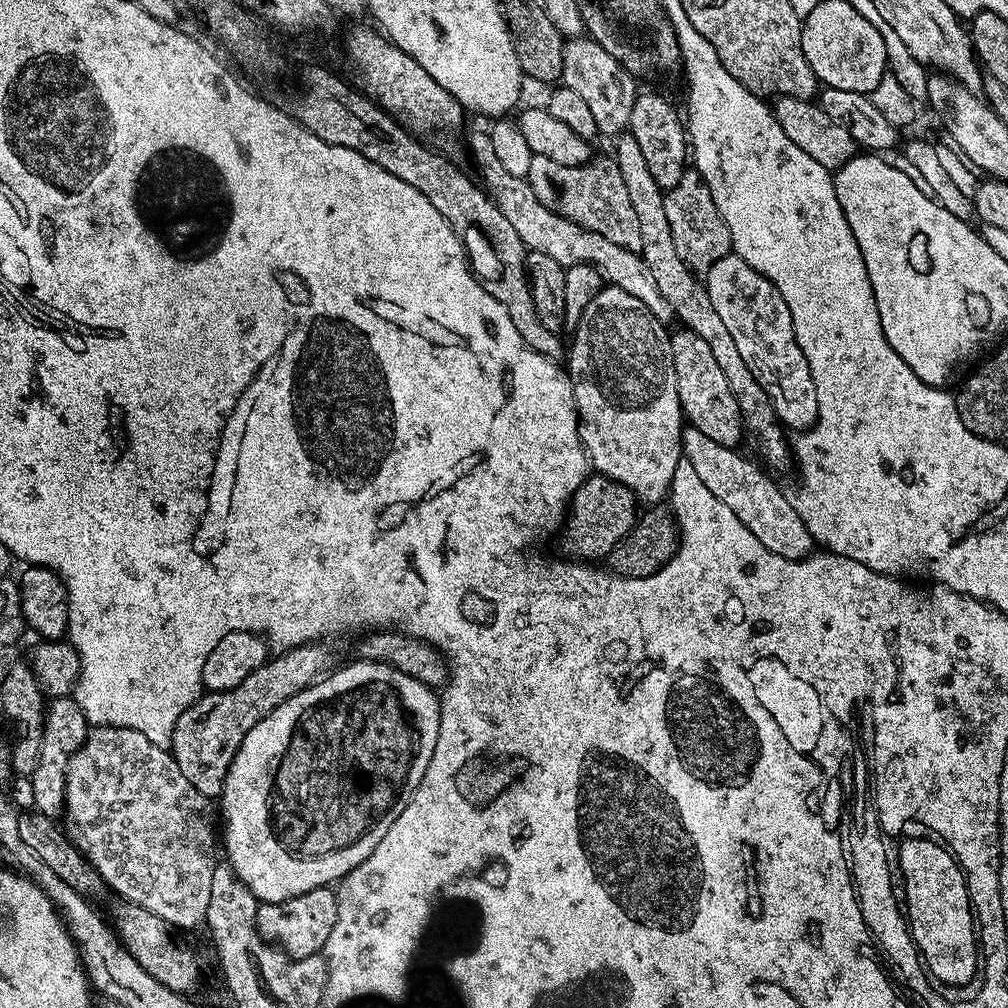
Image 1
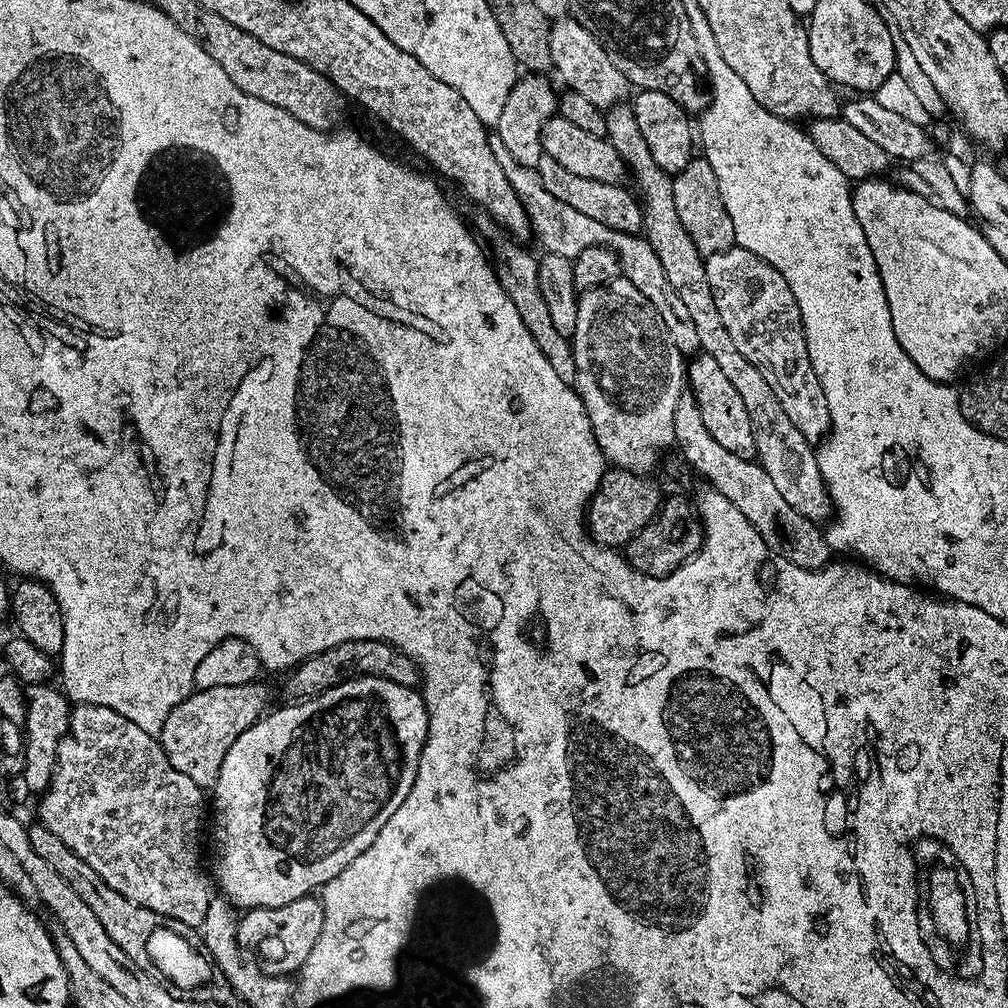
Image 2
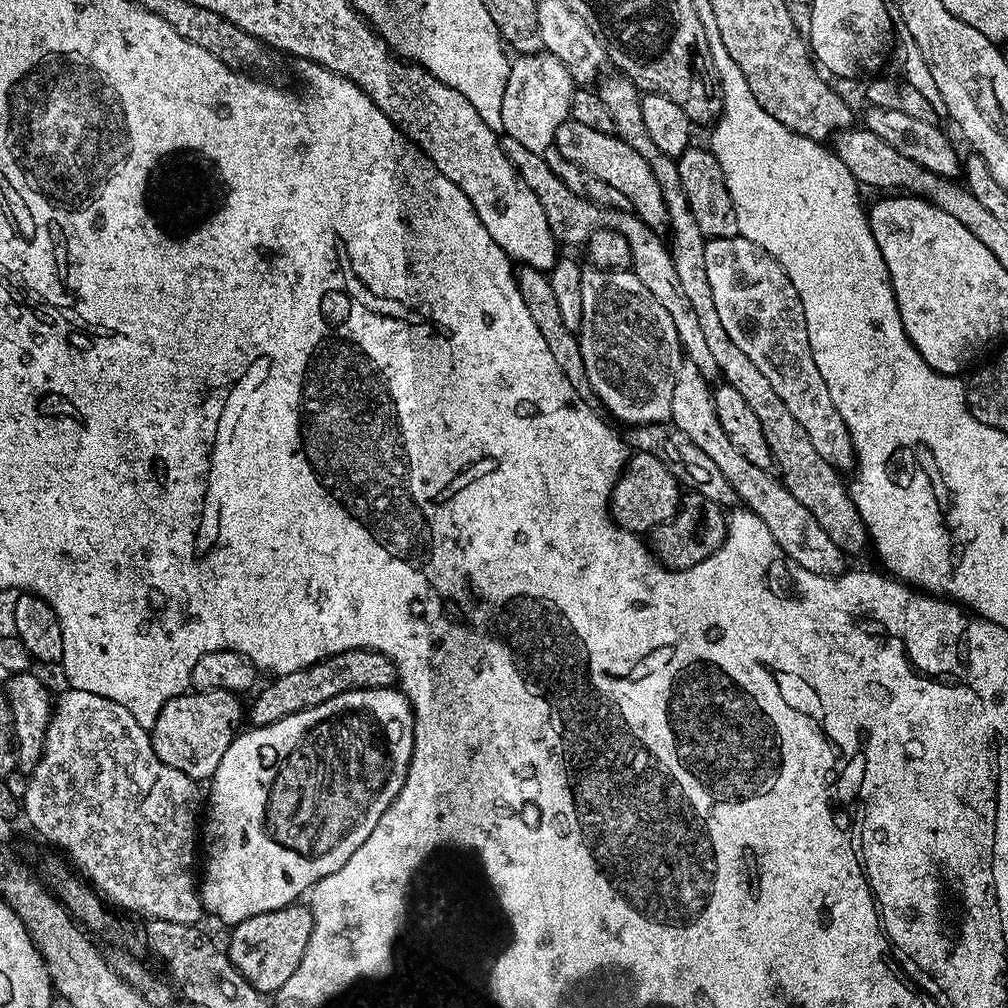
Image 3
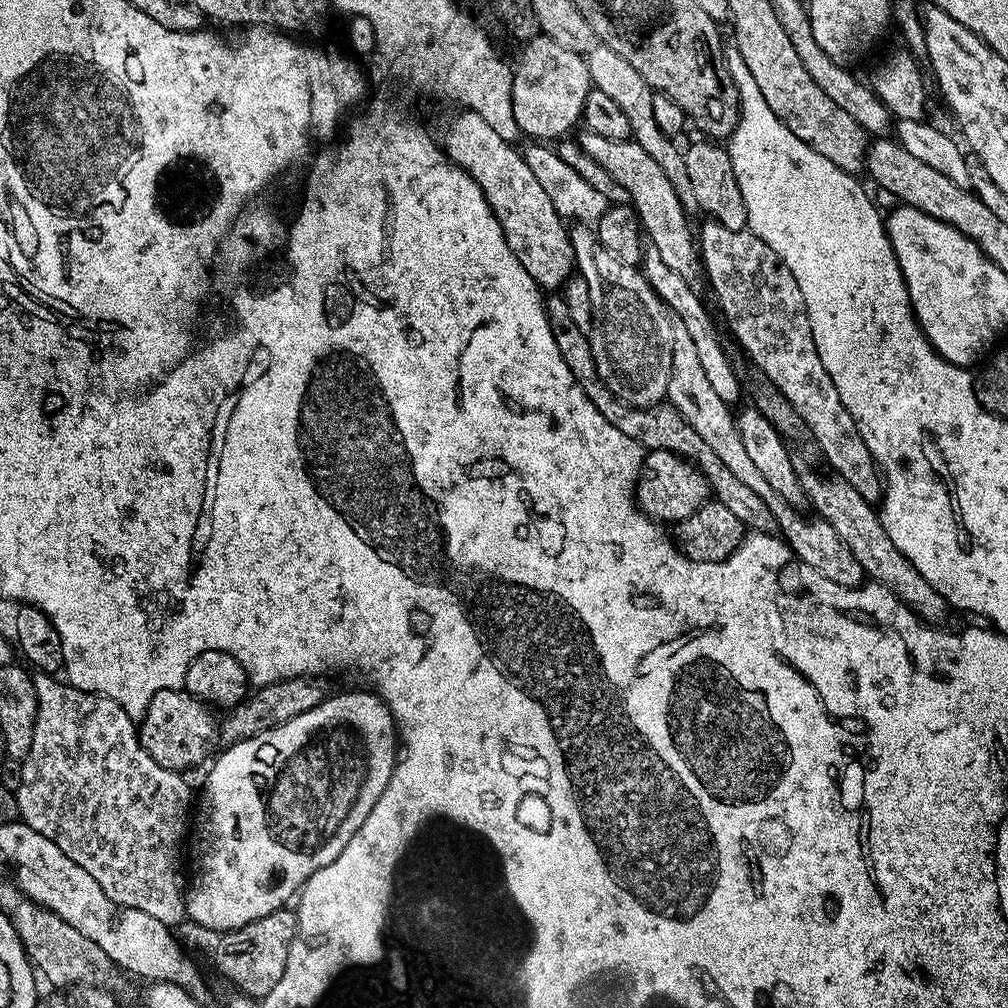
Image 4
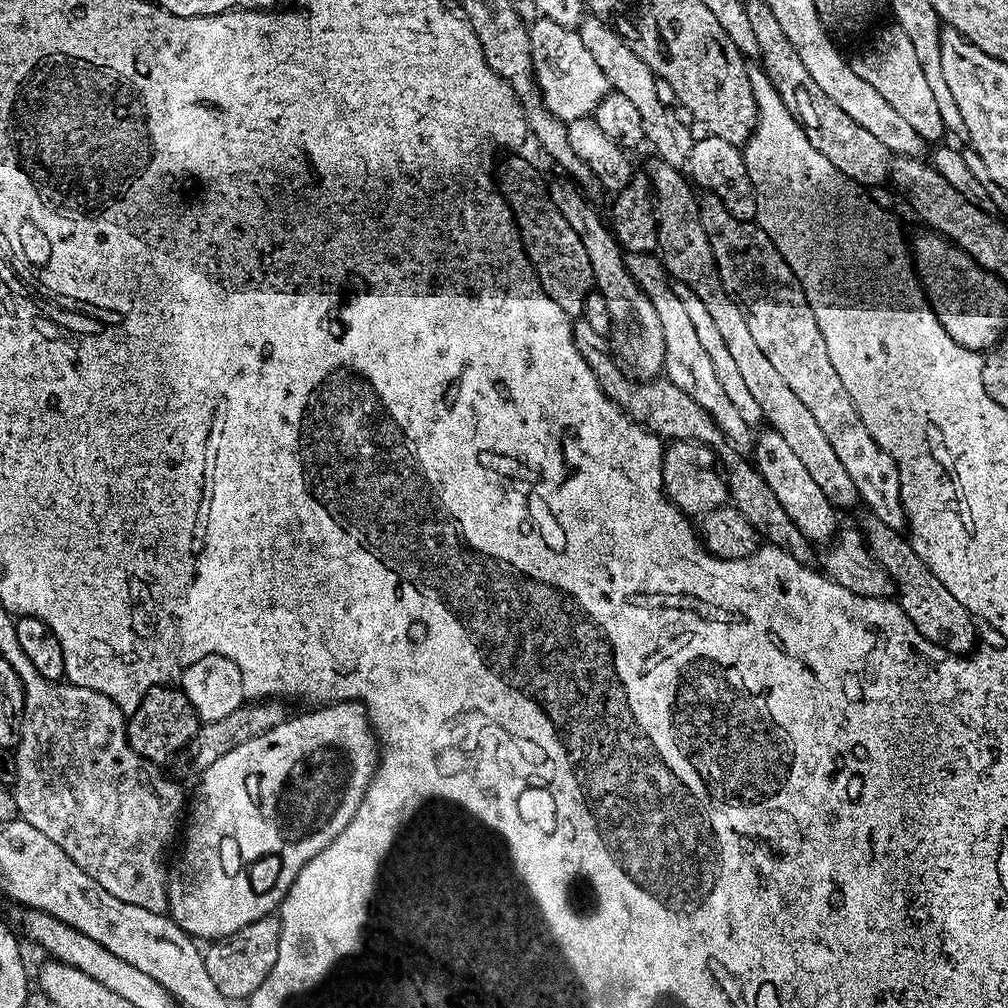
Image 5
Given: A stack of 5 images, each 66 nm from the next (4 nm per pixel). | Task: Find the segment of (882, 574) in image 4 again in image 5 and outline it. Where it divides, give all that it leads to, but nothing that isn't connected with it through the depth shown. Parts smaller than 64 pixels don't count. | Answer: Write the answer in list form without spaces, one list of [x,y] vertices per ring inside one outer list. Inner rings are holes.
[[[865,511],[863,515],[858,528],[864,543],[892,580],[899,606],[908,615],[910,622],[914,622],[914,626],[923,634],[925,640],[937,644],[939,648],[953,654],[967,654],[973,651],[978,644],[975,628],[977,625],[966,606],[962,606],[962,602],[958,602],[958,598],[954,598],[954,594],[950,594],[950,590],[946,590],[946,586],[942,586],[942,582],[934,578],[934,574],[918,558],[918,554],[914,554],[911,543],[905,537],[903,540],[897,529],[886,527],[872,512]]]

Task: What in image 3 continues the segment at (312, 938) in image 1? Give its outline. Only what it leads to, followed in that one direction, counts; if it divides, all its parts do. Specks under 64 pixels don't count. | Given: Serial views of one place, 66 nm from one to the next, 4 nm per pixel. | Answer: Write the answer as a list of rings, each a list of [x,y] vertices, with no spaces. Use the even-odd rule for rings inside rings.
[[[303,903],[287,904],[284,908],[270,910],[262,914],[254,914],[254,918],[246,918],[241,924],[235,925],[228,936],[226,951],[228,960],[239,970],[242,978],[250,982],[260,992],[265,994],[274,994],[282,986],[286,986],[286,978],[298,970],[298,962],[302,962],[302,954],[306,950],[306,942],[310,942],[312,933],[312,909],[302,906]]]

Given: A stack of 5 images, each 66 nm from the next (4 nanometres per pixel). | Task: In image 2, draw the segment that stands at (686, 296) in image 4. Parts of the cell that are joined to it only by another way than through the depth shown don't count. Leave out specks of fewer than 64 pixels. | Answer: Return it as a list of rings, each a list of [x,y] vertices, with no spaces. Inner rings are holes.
[[[608,230],[603,235],[603,243],[607,244],[620,260],[623,279],[638,286],[638,290],[642,290],[642,294],[646,294],[646,298],[650,298],[650,302],[658,310],[662,322],[666,322],[666,330],[670,330],[670,338],[674,338],[674,346],[678,346],[681,357],[691,358],[697,355],[701,351],[701,347],[698,342],[698,334],[694,330],[694,321],[690,319],[690,313],[686,311],[682,298],[678,298],[678,294],[674,294],[670,282],[666,280],[666,270],[662,270],[662,262],[658,262],[658,254],[654,254],[650,242],[644,239],[643,235],[630,232]]]

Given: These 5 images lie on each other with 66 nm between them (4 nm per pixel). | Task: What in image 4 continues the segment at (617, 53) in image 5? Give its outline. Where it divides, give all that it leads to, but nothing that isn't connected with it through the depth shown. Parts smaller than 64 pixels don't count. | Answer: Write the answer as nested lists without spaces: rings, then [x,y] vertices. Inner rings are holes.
[[[598,42],[590,47],[592,48],[585,55],[585,64],[593,87],[609,95],[625,111],[626,118],[630,121],[631,137],[636,141],[636,144],[642,146],[646,150],[646,154],[649,154],[650,158],[658,162],[658,166],[662,167],[665,173],[668,172],[668,168],[686,168],[684,153],[681,147],[677,147],[673,143],[675,141],[669,135],[666,135],[660,126],[656,124],[652,109],[652,88],[629,62],[626,62],[622,56],[614,53],[614,50],[610,50],[607,45]],[[652,148],[656,148],[656,152],[652,152]]]

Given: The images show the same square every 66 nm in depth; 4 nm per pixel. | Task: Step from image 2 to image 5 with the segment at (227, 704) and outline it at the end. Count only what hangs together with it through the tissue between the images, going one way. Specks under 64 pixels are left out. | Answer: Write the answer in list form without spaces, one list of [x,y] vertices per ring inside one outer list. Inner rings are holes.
[[[161,686],[144,695],[144,701],[127,717],[128,741],[141,756],[157,766],[164,766],[191,742],[200,730],[202,721],[196,717],[194,706],[186,694],[172,686]]]

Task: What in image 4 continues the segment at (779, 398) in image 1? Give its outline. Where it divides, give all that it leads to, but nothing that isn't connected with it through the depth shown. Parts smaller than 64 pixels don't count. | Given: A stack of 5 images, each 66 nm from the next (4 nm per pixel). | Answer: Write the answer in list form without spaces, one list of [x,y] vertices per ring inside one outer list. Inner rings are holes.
[[[708,218],[698,228],[698,247],[700,258],[704,261],[704,274],[707,283],[712,283],[712,292],[728,319],[728,326],[736,335],[749,358],[768,375],[771,387],[778,389],[796,408],[802,418],[805,429],[816,435],[816,444],[820,452],[832,468],[831,471],[841,476],[862,498],[876,502],[882,496],[882,473],[876,466],[872,451],[862,442],[862,434],[854,422],[854,418],[842,406],[842,398],[838,398],[838,390],[834,390],[834,382],[830,374],[826,374],[826,366],[822,366],[822,358],[818,358],[818,350],[814,346],[814,334],[810,330],[810,318],[802,298],[802,290],[798,290],[798,282],[794,282],[794,274],[758,238],[747,230],[730,230],[730,226],[722,226],[722,222]]]

